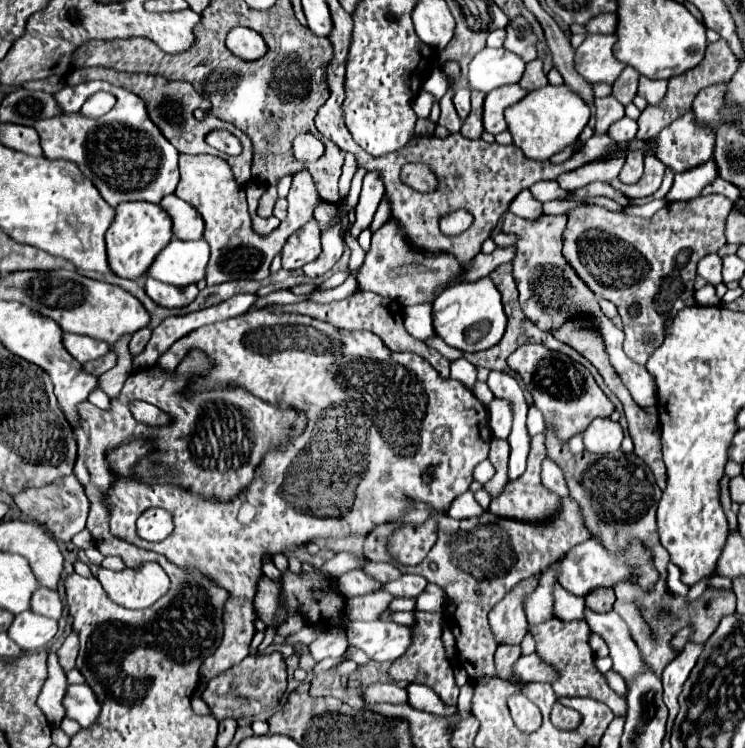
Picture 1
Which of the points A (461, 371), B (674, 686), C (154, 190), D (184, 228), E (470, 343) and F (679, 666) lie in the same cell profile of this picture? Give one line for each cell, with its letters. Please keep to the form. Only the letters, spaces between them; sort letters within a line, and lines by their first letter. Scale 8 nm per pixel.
A
B F
C
D
E

